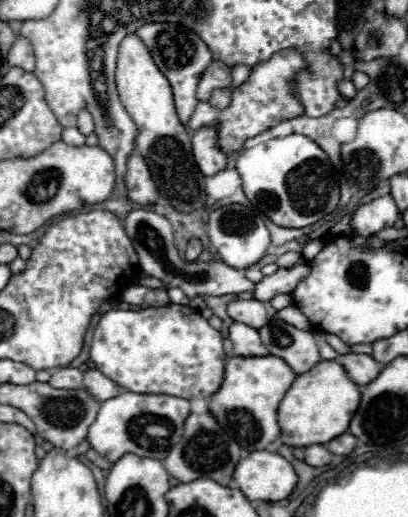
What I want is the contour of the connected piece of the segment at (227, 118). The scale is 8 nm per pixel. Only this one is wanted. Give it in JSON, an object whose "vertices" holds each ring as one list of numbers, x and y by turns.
{"vertices":[[281,50,271,60,255,66,251,70,251,76,247,82,243,82,239,88,233,90,231,106,225,110,213,108,209,102,199,102,187,128,197,130,207,124,219,124,219,146,225,154,241,150,247,138,253,138,273,126,277,126,283,120,295,118,303,114,303,106,293,96,293,76,297,70,305,66,303,56,295,50]]}

